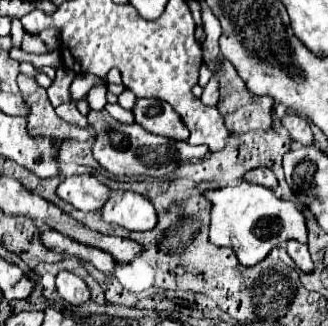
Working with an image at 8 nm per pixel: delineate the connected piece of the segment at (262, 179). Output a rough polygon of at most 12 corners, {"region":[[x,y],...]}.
{"region":[[264,167],[248,171],[246,181],[276,189],[276,175]]}

